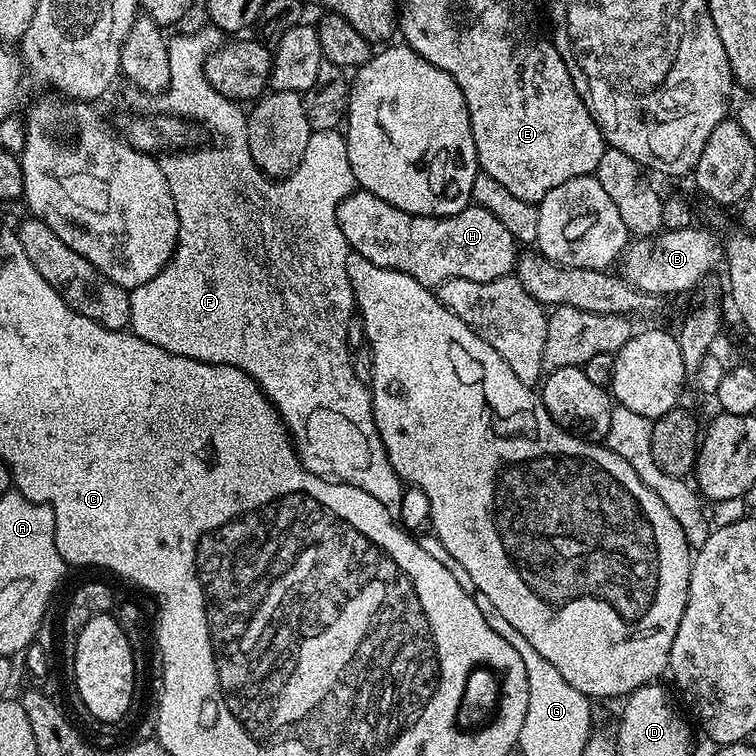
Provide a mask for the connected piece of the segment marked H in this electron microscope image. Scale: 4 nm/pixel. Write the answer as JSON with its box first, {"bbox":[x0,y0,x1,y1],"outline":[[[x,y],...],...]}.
{"bbox":[338,190,518,286],"outline":[[[363,190],[352,192],[340,206],[338,226],[342,226],[342,234],[346,238],[351,251],[362,254],[366,262],[374,262],[374,266],[382,266],[390,270],[398,270],[425,286],[435,286],[446,282],[446,278],[470,278],[470,282],[494,282],[498,278],[509,275],[516,267],[518,245],[516,240],[490,210],[482,210],[478,205],[469,203],[453,216],[419,216],[406,210],[398,210],[398,206],[390,206],[382,198]]]}

